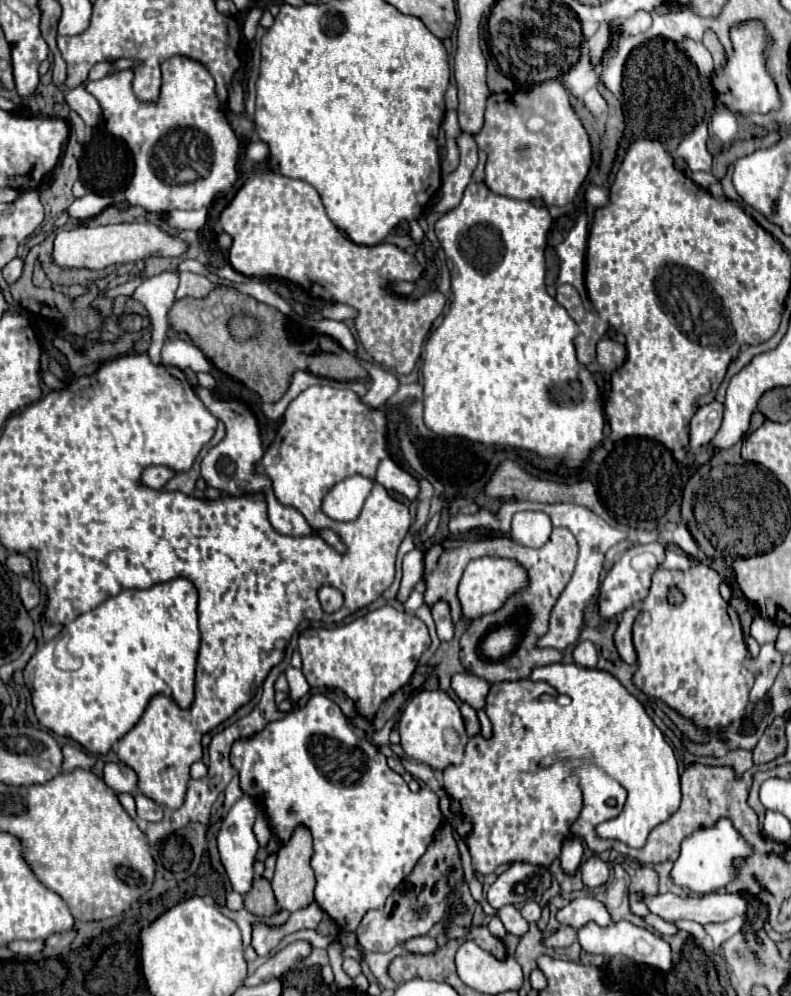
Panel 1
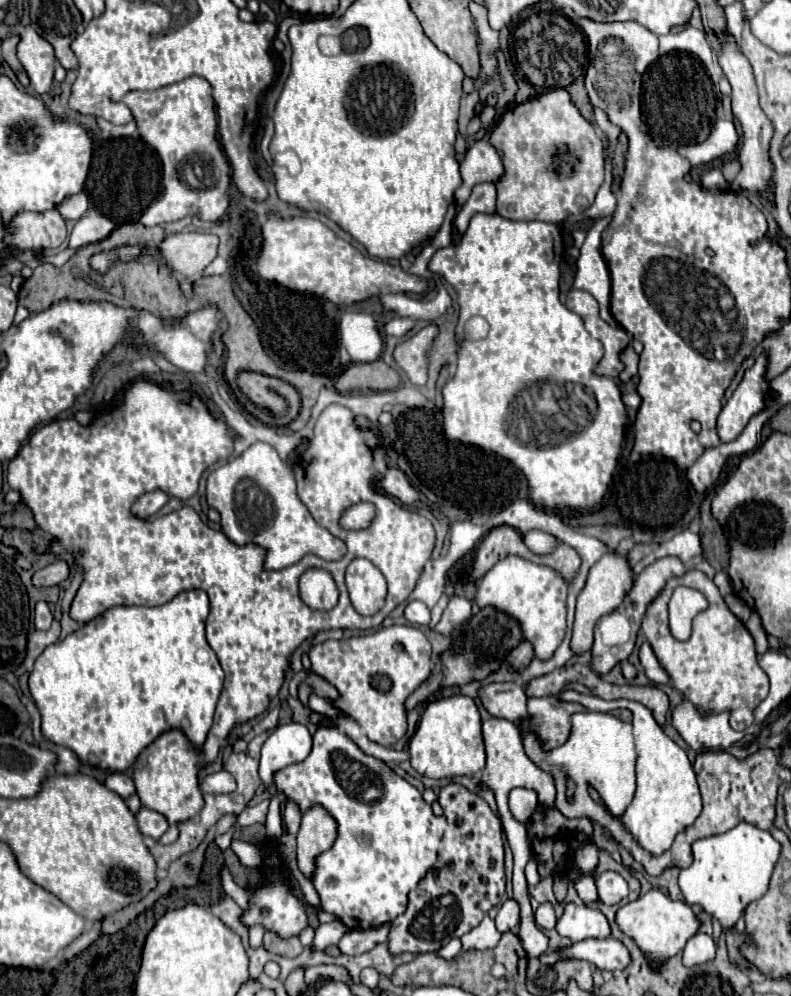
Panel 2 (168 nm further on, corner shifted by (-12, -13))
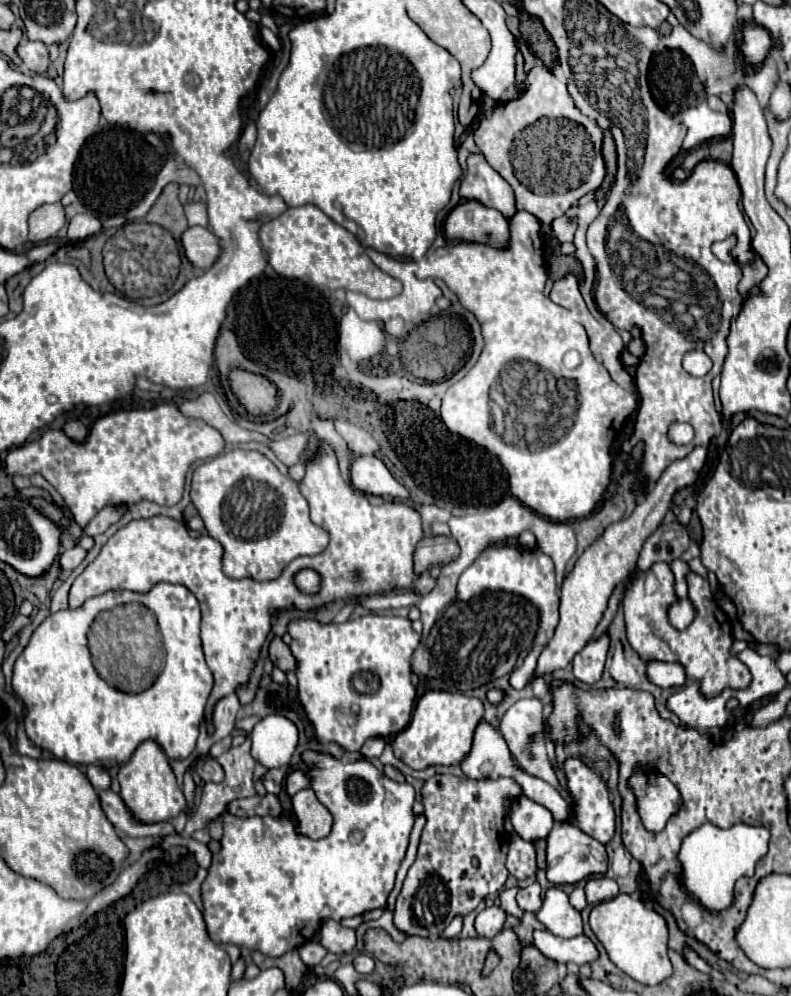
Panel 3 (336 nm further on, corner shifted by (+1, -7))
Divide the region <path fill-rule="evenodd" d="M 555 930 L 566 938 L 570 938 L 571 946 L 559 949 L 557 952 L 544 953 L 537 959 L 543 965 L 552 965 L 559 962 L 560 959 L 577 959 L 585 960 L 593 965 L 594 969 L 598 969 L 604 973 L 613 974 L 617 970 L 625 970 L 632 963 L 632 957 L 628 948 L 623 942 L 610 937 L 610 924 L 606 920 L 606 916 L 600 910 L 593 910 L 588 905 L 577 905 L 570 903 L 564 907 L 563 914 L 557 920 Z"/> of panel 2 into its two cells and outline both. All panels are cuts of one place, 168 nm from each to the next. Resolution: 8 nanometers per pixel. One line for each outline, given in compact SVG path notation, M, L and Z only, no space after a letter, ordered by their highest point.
M575 903L564 907L555 930L560 936L570 938L571 943L581 942L587 938L603 939L611 936L610 924L600 910Z
M587 938L581 942L571 943L557 952L544 953L538 961L543 965L552 965L560 959L585 960L604 973L613 974L617 970L625 970L632 963L632 957L623 942L615 938Z

